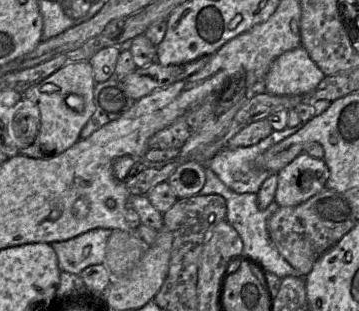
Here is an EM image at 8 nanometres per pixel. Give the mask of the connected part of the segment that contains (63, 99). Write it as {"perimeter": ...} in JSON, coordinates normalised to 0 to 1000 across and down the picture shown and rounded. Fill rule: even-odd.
{"perimeter":[[[248,196],[192,203],[117,260],[72,286],[64,318],[92,328],[111,360],[111,408],[92,457],[70,463],[56,495],[92,508],[142,508],[223,447],[223,424],[265,357],[265,260]]]}

